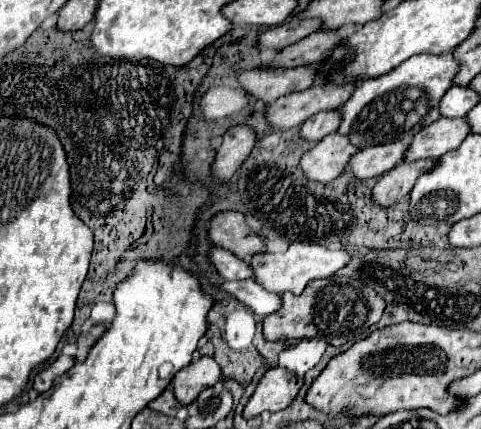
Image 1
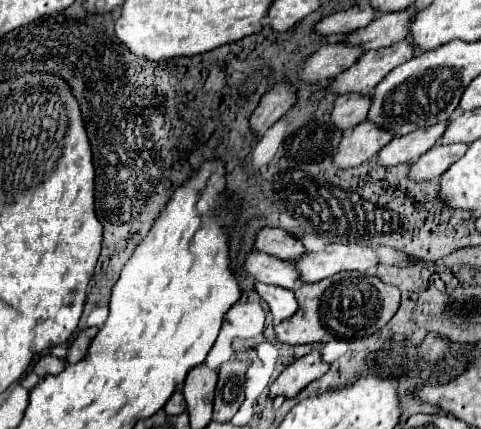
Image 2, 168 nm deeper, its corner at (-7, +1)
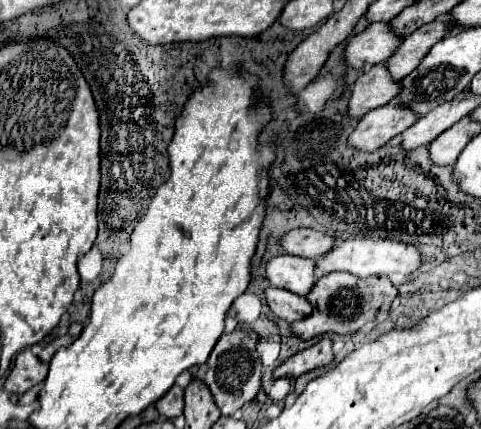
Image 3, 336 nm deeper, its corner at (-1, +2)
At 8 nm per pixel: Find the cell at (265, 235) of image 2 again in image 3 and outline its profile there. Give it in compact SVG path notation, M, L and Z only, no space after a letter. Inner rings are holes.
M293 229L283 239L281 245L287 253L299 257L321 257L333 249L335 237L317 229Z

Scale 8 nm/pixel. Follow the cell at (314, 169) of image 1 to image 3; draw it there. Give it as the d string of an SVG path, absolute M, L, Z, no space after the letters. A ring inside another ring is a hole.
M397 103L381 105L361 117L359 125L349 137L349 143L361 151L375 151L395 135L401 135L417 121L417 113L399 107Z

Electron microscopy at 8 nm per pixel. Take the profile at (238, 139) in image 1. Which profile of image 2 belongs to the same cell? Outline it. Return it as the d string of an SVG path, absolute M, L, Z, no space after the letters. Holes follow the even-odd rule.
M287 82L275 84L259 102L255 112L251 114L251 130L255 134L265 134L279 118L287 114L287 110L295 104L295 88Z

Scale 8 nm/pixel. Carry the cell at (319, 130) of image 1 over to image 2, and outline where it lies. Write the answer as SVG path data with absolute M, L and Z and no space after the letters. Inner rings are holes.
M343 94L337 96L331 110L331 122L341 132L355 128L359 122L365 120L367 114L367 96L353 96Z

